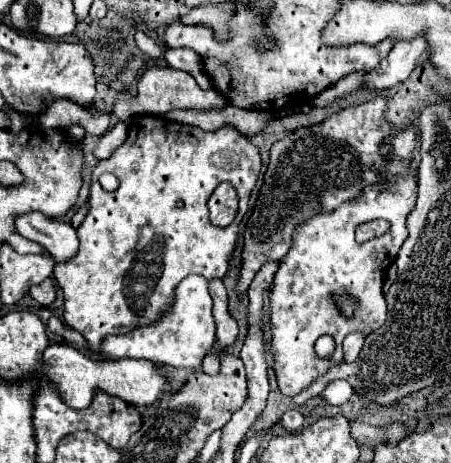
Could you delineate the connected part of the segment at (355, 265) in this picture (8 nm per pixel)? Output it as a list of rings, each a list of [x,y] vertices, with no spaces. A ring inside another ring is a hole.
[[[403,163],[399,171],[389,177],[389,185],[385,185],[383,191],[379,191],[379,187],[367,187],[359,197],[343,203],[333,213],[311,217],[295,229],[293,247],[279,263],[279,277],[275,277],[271,287],[271,351],[275,357],[277,383],[285,395],[295,397],[329,371],[331,365],[339,365],[343,361],[343,339],[349,333],[367,337],[385,323],[387,305],[383,297],[383,279],[407,239],[405,217],[415,205],[415,195],[417,177],[413,169]],[[373,219],[389,221],[389,231],[371,241],[357,243],[355,227]],[[333,293],[349,293],[359,299],[361,305],[353,319],[345,319],[339,313]],[[325,333],[335,339],[335,353],[331,359],[319,359],[313,349],[315,341]]]

